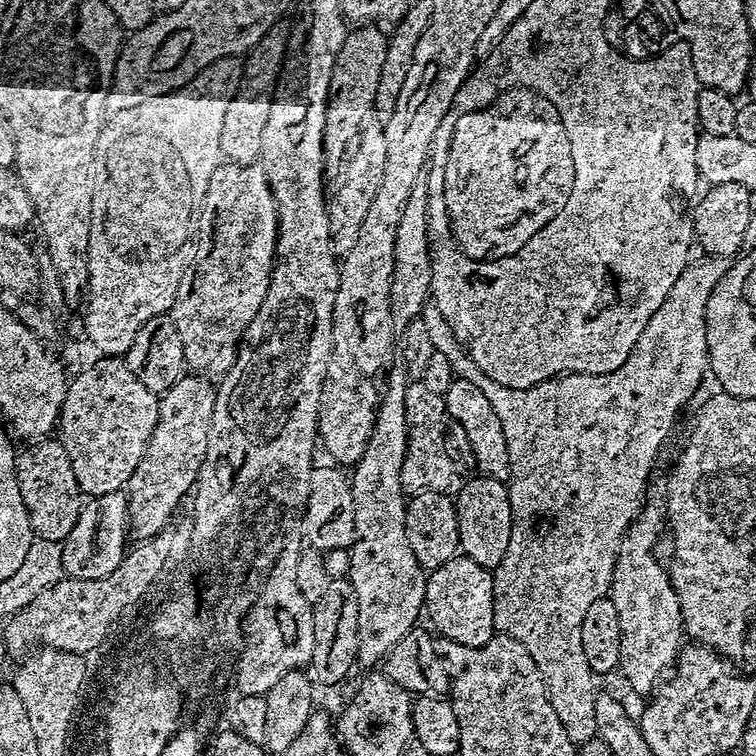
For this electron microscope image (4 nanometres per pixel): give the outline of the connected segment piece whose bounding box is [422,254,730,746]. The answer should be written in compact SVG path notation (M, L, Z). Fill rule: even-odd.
M698 256L689 259L682 274L678 274L674 286L670 286L670 294L666 294L666 302L654 310L654 318L650 318L646 330L638 334L630 358L626 358L618 370L601 376L573 372L553 376L532 388L507 388L494 382L494 378L487 376L468 357L468 349L461 344L454 330L450 330L450 322L442 318L442 310L438 310L436 304L425 304L422 313L435 352L446 354L453 373L459 379L474 382L474 386L490 398L490 406L494 406L494 414L498 414L502 422L502 434L506 434L512 471L506 481L512 507L512 529L510 546L506 546L502 562L492 572L493 629L526 646L542 674L550 706L554 706L554 714L558 714L562 727L566 729L566 738L577 746L597 739L600 730L594 718L597 677L590 670L586 653L582 651L582 618L590 605L609 595L620 540L632 521L641 515L640 503L644 500L648 475L656 464L656 455L676 415L699 390L704 372L706 376L710 368L706 346L706 306L714 286L718 286L727 274L730 260L727 256Z

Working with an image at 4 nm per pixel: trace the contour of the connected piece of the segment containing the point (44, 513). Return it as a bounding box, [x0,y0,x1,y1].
[14,438,82,542]

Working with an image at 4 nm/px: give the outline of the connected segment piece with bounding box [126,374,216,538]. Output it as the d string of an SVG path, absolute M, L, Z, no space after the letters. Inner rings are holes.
M185 374L181 376L180 379L176 381L176 385L168 389L167 392L163 393L163 395L159 397L160 409L158 410L158 420L154 426L154 430L150 434L146 450L142 454L142 458L138 462L138 466L134 470L134 474L128 479L128 483L126 485L126 493L128 492L128 516L126 515L126 524L131 531L133 528L133 530L136 531L140 536L150 536L150 538L156 538L158 536L159 532L163 530L165 525L165 517L169 517L171 514L170 510L172 509L173 504L176 502L176 497L187 497L189 493L193 491L193 484L196 480L196 475L199 472L199 467L202 466L203 454L206 452L206 434L210 430L210 418L212 417L214 402L216 401L216 388L214 387L214 384L211 384L210 381L203 380L203 378L208 379L203 375L192 375L196 376L191 376L191 374Z

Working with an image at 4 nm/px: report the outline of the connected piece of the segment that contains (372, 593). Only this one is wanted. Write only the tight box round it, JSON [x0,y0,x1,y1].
[346,380,425,666]

